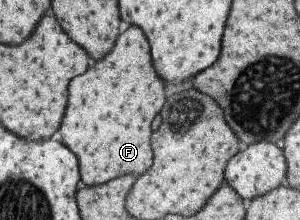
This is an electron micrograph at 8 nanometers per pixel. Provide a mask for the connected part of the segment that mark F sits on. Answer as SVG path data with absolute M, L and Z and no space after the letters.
M129 26L115 40L113 50L85 74L73 78L67 90L67 108L59 126L65 144L79 162L80 182L105 184L123 174L143 174L151 166L149 124L163 106L163 84L155 76L143 32Z

